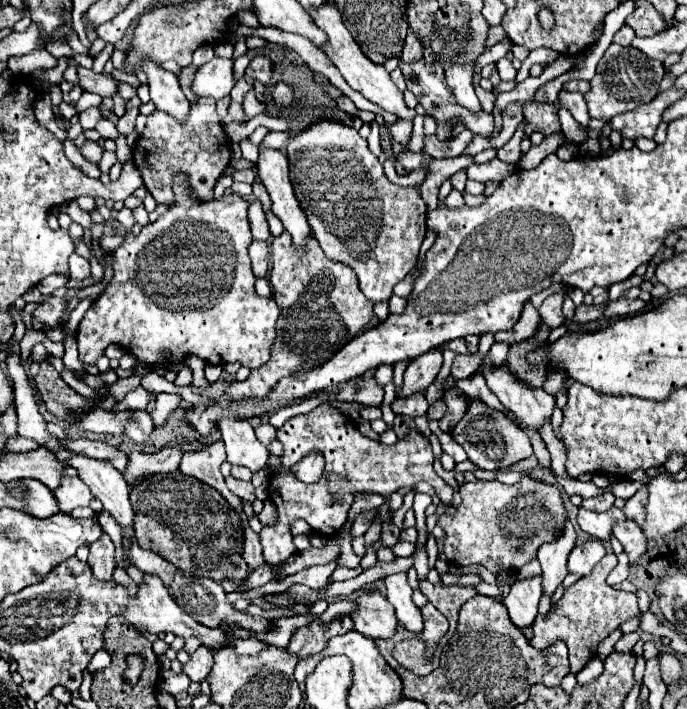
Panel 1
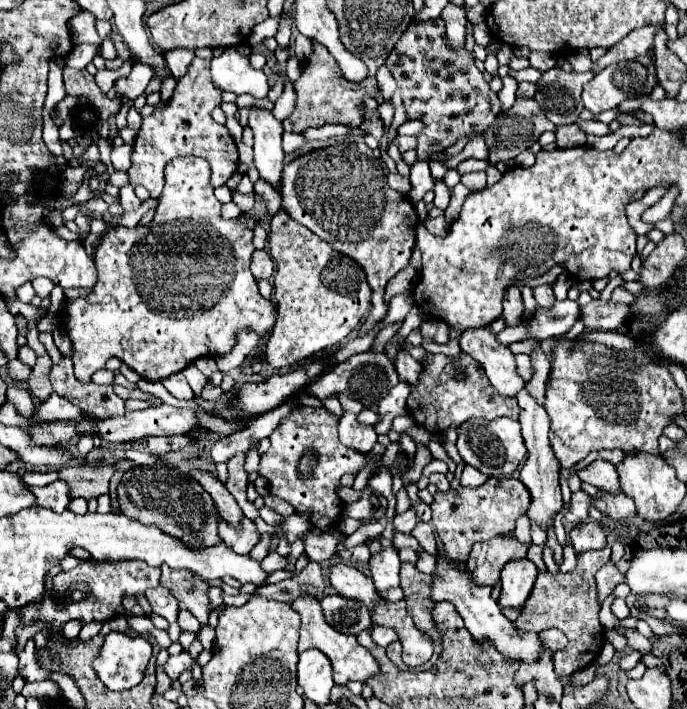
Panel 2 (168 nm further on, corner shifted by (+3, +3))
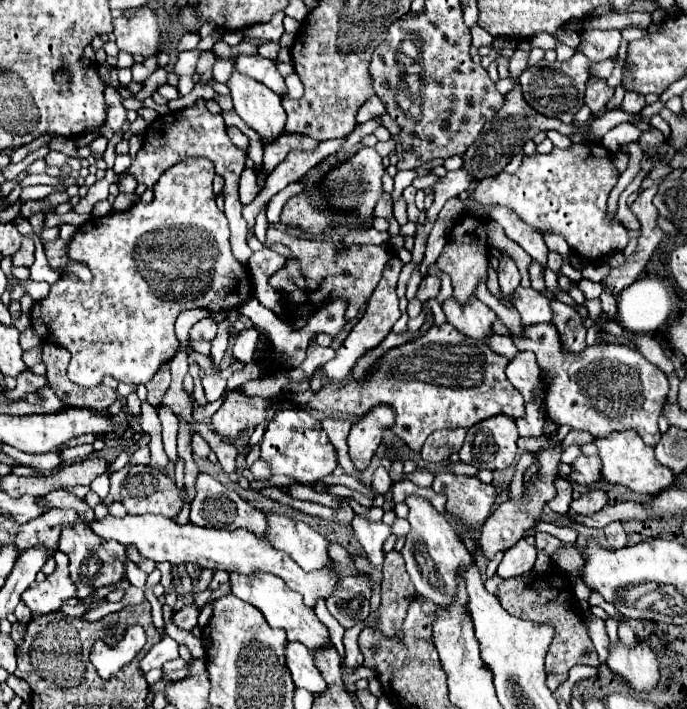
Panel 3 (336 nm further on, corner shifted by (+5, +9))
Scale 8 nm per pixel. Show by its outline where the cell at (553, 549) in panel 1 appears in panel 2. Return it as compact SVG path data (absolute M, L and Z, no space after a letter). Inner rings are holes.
M524 389L524 393L520 393L518 397L518 405L520 405L520 425L522 425L522 437L528 449L528 457L520 469L520 481L528 487L528 491L532 493L532 509L528 509L528 519L538 523L546 533L550 531L550 521L554 521L556 513L562 511L562 491L558 485L558 473L560 467L556 465L556 457L552 453L550 441L548 441L548 429L550 429L550 419L546 415L546 409L542 405L536 403L534 397L530 397Z

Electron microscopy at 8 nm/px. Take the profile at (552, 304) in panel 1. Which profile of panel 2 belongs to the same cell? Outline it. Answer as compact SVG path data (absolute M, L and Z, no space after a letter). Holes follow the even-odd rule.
M540 285L540 287L536 287L536 289L534 289L534 297L536 297L536 301L538 301L540 307L552 307L552 305L556 303L550 285Z

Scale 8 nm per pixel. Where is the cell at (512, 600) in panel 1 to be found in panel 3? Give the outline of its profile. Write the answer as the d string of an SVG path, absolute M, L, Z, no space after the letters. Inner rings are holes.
M520 539L516 545L512 545L506 553L502 563L498 565L498 575L502 579L520 577L528 573L536 563L536 547L528 545L524 539Z

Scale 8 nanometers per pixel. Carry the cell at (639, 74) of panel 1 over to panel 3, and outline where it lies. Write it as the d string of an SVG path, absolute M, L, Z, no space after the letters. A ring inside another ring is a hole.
M590 79L586 83L586 97L584 97L584 103L590 107L590 111L596 115L606 103L608 99L612 99L614 95L614 89L606 85L604 79Z

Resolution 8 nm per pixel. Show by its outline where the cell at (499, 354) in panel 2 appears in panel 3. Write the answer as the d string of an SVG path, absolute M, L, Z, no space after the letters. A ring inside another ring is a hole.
M450 297L442 303L442 311L448 323L452 323L458 331L470 335L472 339L484 341L484 337L492 333L492 321L496 319L496 313L476 297L468 299L466 303Z

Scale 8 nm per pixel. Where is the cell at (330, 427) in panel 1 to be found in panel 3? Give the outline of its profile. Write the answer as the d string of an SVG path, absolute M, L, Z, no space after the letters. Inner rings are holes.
M282 409L274 415L274 419L266 425L266 433L260 441L262 459L270 463L272 473L288 475L298 483L312 485L318 479L330 475L338 465L336 449L332 447L326 431L322 429L320 421L312 417L306 409Z

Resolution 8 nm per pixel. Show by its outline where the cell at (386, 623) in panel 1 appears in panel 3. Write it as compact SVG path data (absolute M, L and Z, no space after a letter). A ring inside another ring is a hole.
M264 513L268 527L266 537L274 549L286 551L304 571L316 571L328 563L328 539L310 525L280 513Z

